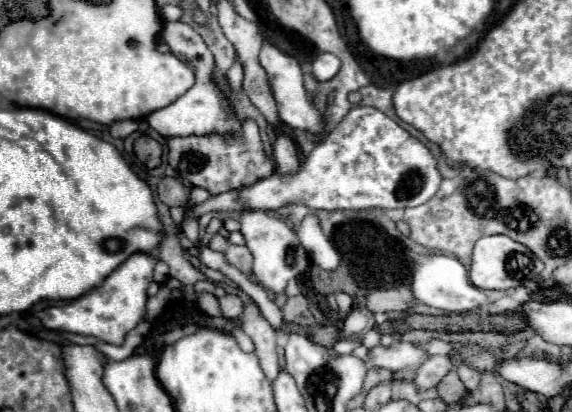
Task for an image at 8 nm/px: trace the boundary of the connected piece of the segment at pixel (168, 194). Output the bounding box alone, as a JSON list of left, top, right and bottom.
[158,178,188,206]

